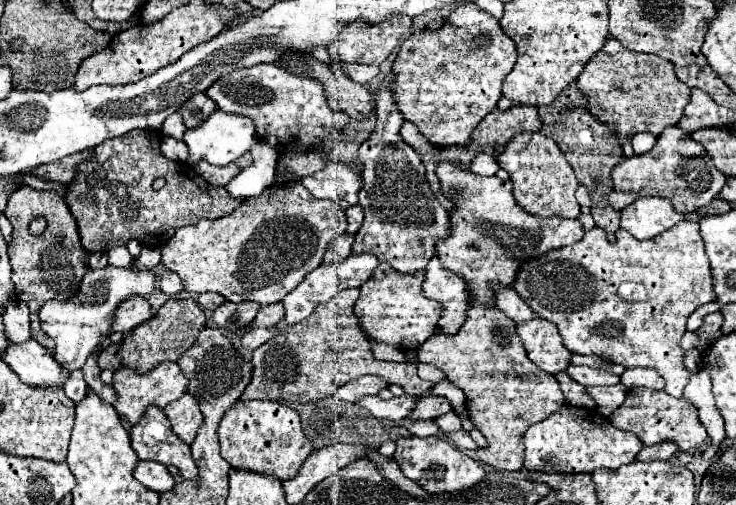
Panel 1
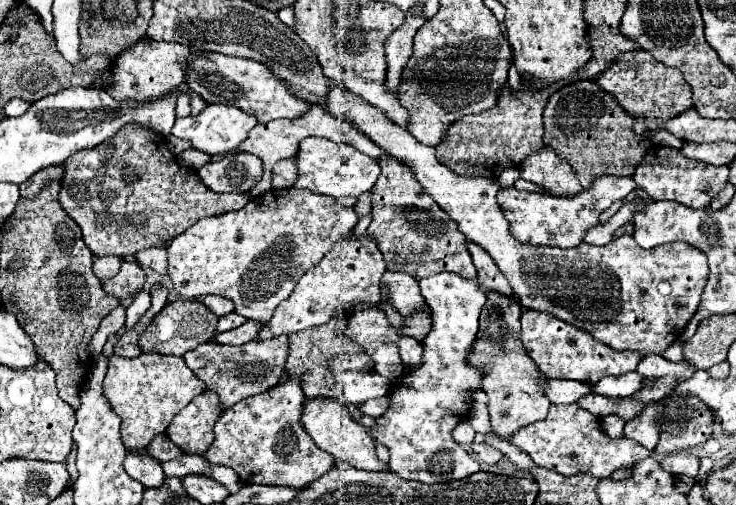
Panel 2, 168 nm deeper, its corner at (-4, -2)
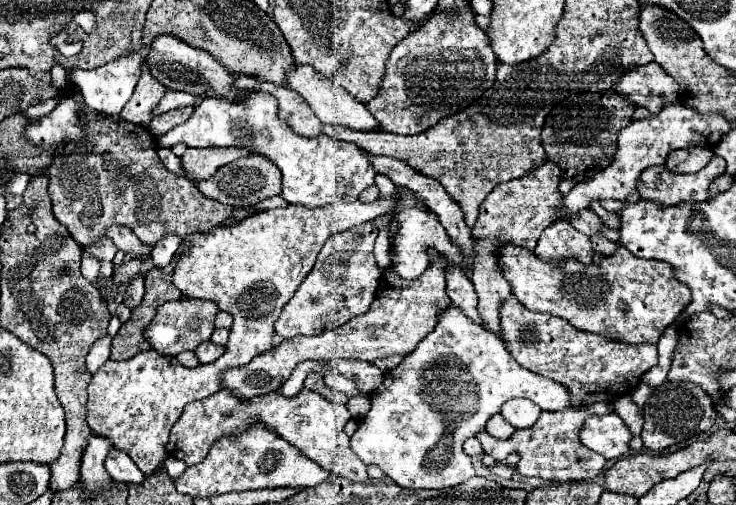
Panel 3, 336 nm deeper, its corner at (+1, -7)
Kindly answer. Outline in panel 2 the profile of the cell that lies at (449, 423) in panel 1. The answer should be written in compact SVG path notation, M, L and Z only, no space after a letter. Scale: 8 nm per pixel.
M461 422L461 424L453 430L453 438L455 438L459 444L471 444L473 438L475 438L475 430L469 428L469 422Z

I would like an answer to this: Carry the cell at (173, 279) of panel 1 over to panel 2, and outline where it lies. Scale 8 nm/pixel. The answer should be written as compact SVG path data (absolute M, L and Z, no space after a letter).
M145 248L141 252L135 254L137 264L139 266L147 266L159 274L167 274L167 256L165 256L165 248Z

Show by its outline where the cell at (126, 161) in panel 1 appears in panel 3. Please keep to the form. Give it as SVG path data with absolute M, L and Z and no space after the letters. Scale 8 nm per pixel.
M100 117L86 123L88 135L84 141L76 145L66 145L62 153L58 153L48 167L48 193L52 197L54 217L66 225L72 239L84 247L92 245L100 237L106 235L106 229L112 225L124 225L132 229L132 233L146 245L154 245L154 241L160 241L164 233L172 233L178 237L186 237L196 231L210 231L212 227L222 227L224 221L232 215L234 207L216 203L208 197L204 197L198 187L184 177L178 177L170 173L164 163L158 157L156 151L156 139L154 135L142 127L134 125L130 121L124 121L120 117Z

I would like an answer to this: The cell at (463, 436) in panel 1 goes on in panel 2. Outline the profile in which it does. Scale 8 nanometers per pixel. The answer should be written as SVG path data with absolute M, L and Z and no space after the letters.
M485 442L483 444L471 444L471 448L473 448L475 456L479 456L487 464L497 464L503 458L503 454L497 448L493 448L493 446L485 444Z

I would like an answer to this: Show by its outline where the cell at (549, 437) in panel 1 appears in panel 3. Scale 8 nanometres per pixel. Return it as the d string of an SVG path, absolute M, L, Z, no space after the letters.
M612 402L596 403L596 405L588 405L588 409L564 409L564 411L542 411L542 415L538 417L538 421L534 423L534 427L528 429L518 429L514 431L512 437L508 439L496 439L492 437L488 431L480 431L476 435L476 439L482 443L482 449L494 457L496 461L504 461L510 453L518 453L520 455L520 463L518 463L518 471L524 477L538 477L538 479L546 479L546 481L596 481L596 477L604 471L606 467L606 459L600 457L598 453L592 453L588 447L582 445L580 441L580 425L584 425L586 417L592 415L604 415L614 411Z

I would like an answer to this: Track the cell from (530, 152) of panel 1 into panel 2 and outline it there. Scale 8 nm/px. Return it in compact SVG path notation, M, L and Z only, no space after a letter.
M547 146L535 152L535 156L531 156L529 160L525 160L519 170L525 180L537 182L549 194L573 196L581 192L575 172L571 172L569 164L565 164L565 160L555 156L555 152Z

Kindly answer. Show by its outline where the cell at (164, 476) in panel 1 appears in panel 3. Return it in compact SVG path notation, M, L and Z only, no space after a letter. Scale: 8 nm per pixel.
M112 449L106 457L106 469L110 473L110 477L118 483L140 483L146 479L146 475L136 467L136 463L124 453L124 451L118 451L118 449Z

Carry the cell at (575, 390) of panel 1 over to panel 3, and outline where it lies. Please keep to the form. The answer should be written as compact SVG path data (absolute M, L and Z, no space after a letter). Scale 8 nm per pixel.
M644 383L636 385L636 389L632 391L632 401L636 401L636 405L640 405L640 411L642 411L646 399L650 397L650 391L652 391L652 389L650 389L648 385L644 385Z

